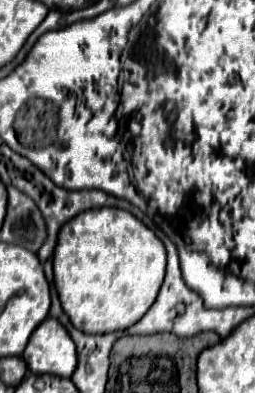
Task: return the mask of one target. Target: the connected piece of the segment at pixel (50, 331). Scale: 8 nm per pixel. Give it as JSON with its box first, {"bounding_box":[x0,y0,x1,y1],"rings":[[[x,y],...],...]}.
{"bounding_box":[22,319,74,377],"rings":[[[44,319],[30,335],[26,349],[22,351],[26,367],[34,373],[50,373],[58,377],[70,377],[74,371],[74,341],[58,319]]]}

